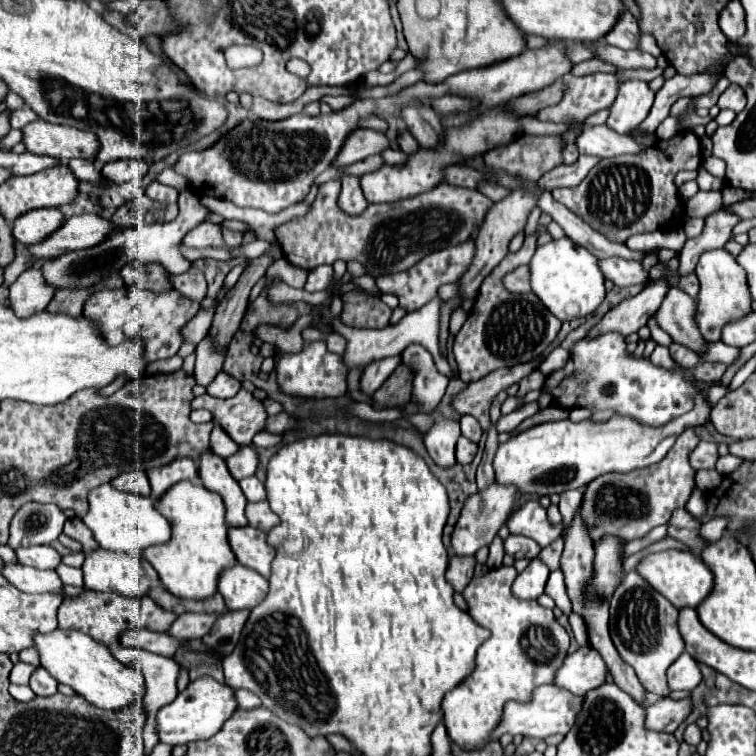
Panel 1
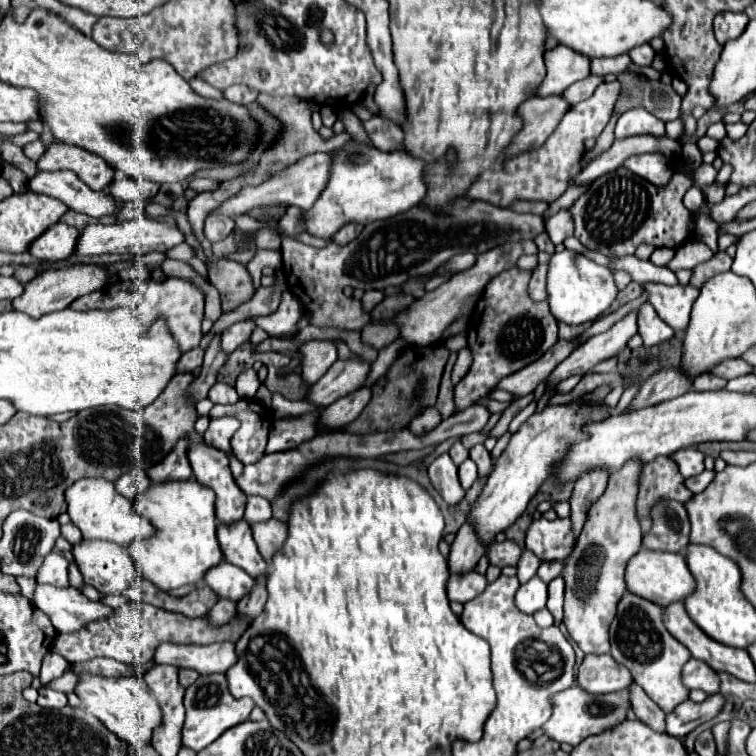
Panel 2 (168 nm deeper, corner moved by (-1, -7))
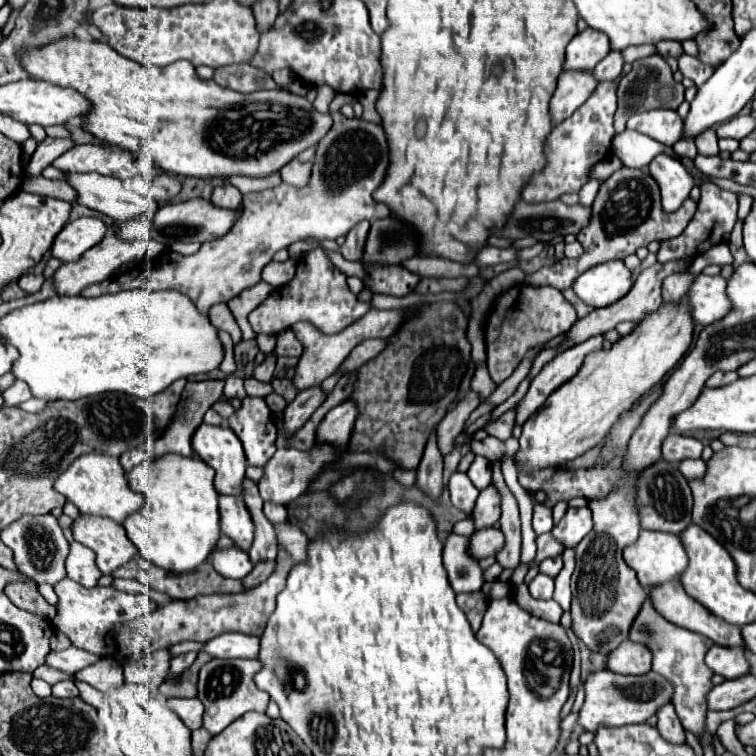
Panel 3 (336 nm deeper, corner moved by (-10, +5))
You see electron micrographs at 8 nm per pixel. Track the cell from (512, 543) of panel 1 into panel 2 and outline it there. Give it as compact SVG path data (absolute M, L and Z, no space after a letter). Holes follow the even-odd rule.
M506 540L506 542L496 542L490 552L488 552L488 558L490 558L490 564L498 566L498 568L504 568L504 566L516 566L520 556L522 556L522 548L512 542L512 540Z

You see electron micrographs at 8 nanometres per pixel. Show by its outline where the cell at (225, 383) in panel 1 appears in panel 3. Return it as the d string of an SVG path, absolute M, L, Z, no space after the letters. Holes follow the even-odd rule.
M227 376L225 380L225 396L227 398L245 398L245 388L243 388L243 378L237 378L237 376Z

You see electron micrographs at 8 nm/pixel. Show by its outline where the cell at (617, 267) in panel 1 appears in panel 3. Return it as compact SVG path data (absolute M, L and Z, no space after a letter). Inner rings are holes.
M699 274L693 286L687 290L687 300L691 304L693 320L697 324L709 326L715 324L715 320L725 318L733 304L725 292L727 280L723 276L705 276Z

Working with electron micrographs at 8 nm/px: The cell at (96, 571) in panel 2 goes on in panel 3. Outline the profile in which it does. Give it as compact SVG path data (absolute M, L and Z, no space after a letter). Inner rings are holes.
M79 514L73 520L73 538L91 548L97 556L97 568L103 574L111 574L115 568L127 564L137 554L135 544L127 540L123 526L105 516Z

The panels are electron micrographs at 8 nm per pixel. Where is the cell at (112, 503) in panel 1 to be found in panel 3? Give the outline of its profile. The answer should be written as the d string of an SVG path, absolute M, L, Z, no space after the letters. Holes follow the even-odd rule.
M83 454L77 456L71 466L57 476L53 488L63 494L69 502L73 502L81 514L95 514L95 516L107 516L117 520L119 524L131 514L137 512L139 508L143 508L143 496L133 492L127 486L125 480L125 472L119 464L119 458L115 456L107 456L107 454Z

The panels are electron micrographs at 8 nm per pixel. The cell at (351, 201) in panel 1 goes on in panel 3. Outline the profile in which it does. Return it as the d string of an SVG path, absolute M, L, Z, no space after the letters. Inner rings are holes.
M359 222L345 238L345 244L341 246L341 254L345 260L363 260L363 248L369 232L369 222Z

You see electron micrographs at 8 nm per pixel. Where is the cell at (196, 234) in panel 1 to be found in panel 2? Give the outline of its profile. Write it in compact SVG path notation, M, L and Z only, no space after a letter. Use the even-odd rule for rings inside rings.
M208 216L206 224L204 224L204 238L214 244L224 240L232 230L234 230L234 220L226 218L226 216Z

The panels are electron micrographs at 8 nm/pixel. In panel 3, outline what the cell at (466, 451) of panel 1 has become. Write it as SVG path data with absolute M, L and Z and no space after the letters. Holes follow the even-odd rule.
M477 456L473 460L467 476L471 478L471 482L475 484L477 490L485 490L491 484L491 464L489 464L489 460Z

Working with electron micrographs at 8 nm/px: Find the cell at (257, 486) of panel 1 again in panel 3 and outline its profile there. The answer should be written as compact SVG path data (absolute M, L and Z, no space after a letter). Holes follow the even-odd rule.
M265 502L263 512L265 512L265 516L269 518L269 522L271 522L271 524L281 524L281 522L285 522L285 520L287 520L287 510L285 510L285 506Z

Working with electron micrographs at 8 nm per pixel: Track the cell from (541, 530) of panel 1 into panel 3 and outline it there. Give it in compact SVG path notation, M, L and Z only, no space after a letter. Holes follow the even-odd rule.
M569 508L563 520L551 530L551 534L567 548L575 548L579 540L583 540L593 528L591 510L585 508Z

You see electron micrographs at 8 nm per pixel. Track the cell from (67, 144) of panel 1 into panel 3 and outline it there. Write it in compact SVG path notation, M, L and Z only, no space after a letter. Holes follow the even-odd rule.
M83 144L75 146L63 156L59 156L53 162L55 168L61 168L65 172L97 172L103 176L113 176L119 180L127 180L139 174L135 158L127 150L119 148L105 148L105 146L93 146Z

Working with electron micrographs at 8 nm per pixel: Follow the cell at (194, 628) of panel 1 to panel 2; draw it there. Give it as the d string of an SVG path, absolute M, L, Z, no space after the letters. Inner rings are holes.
M220 598L218 604L206 614L206 618L212 626L224 626L234 618L234 608L236 608L236 604L232 600L222 600Z

